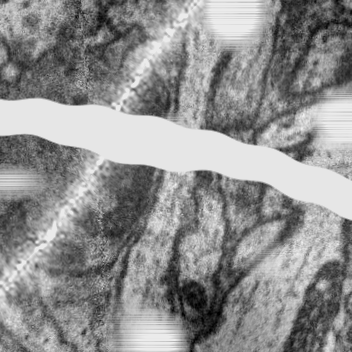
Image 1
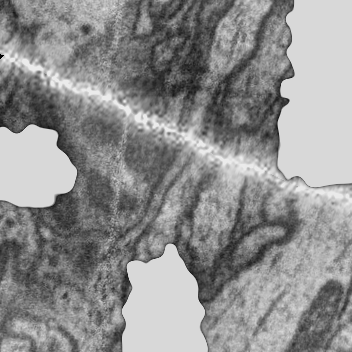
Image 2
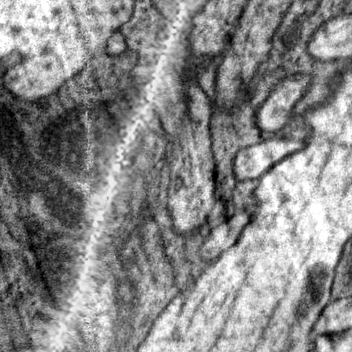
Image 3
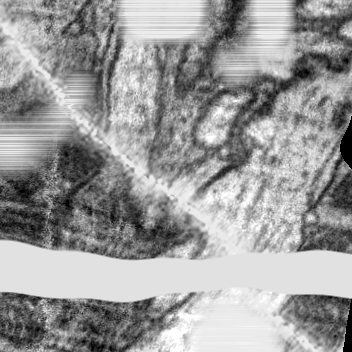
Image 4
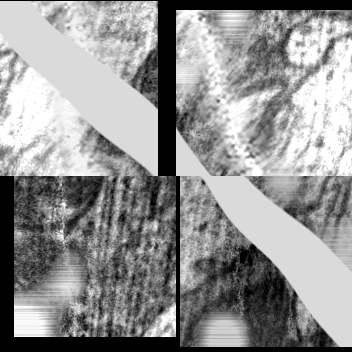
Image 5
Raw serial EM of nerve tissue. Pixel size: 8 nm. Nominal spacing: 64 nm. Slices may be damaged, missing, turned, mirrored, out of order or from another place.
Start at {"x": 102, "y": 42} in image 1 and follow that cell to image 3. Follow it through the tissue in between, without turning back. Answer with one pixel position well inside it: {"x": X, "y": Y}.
{"x": 117, "y": 45}

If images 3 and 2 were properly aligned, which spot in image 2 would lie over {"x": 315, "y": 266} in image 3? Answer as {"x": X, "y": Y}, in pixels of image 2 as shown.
{"x": 331, "y": 285}

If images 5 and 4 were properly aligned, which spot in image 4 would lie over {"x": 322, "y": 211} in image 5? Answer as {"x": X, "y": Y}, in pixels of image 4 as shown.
{"x": 102, "y": 26}

